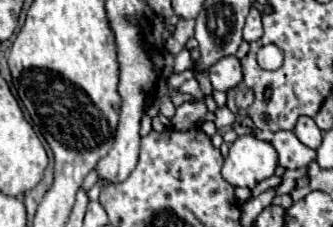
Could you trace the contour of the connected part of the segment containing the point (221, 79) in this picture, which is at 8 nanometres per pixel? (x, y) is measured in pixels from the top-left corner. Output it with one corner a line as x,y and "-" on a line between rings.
224,57
210,69
210,81
216,91
234,89
242,81
242,67
236,57

